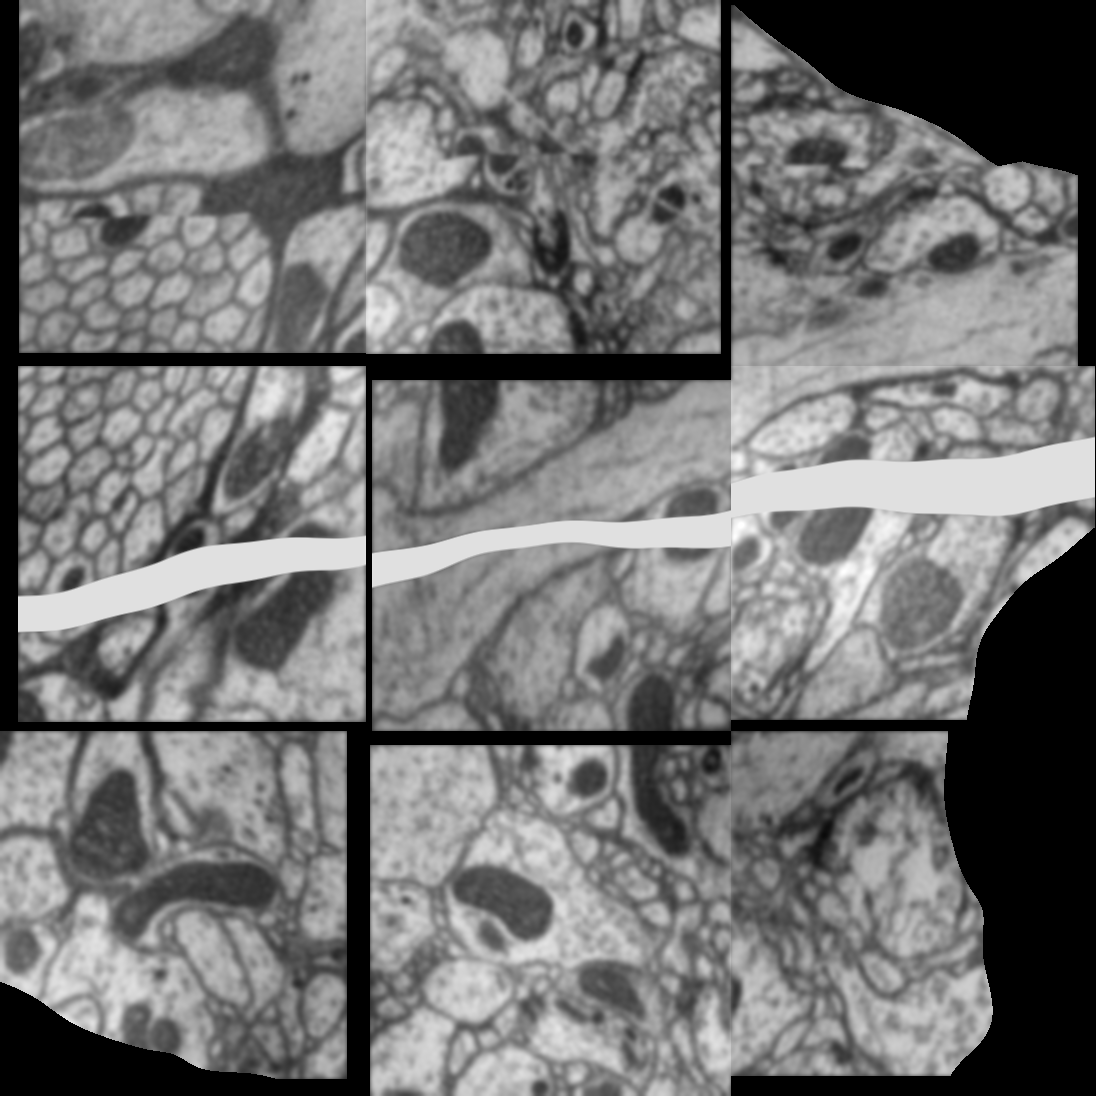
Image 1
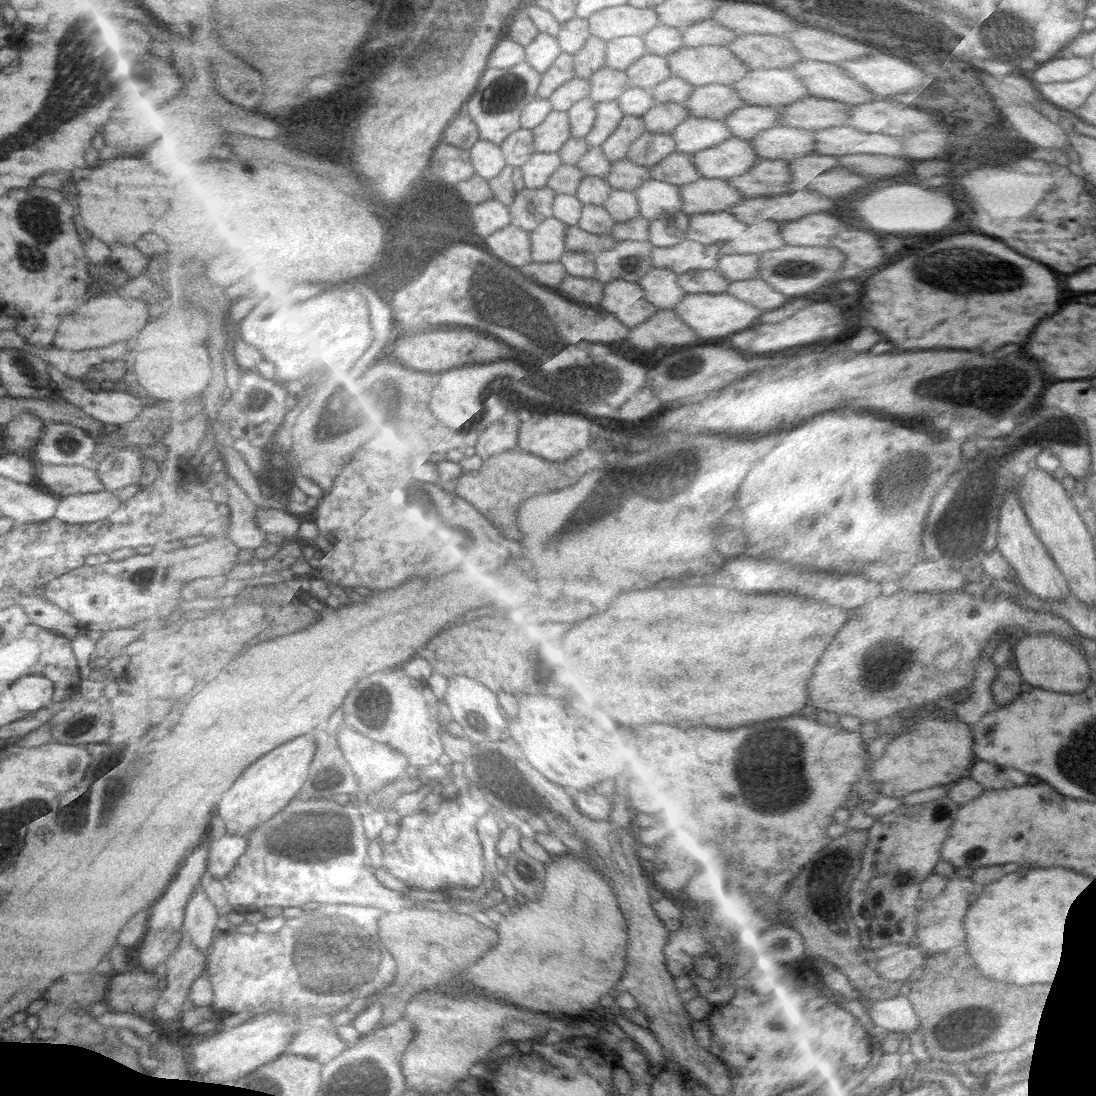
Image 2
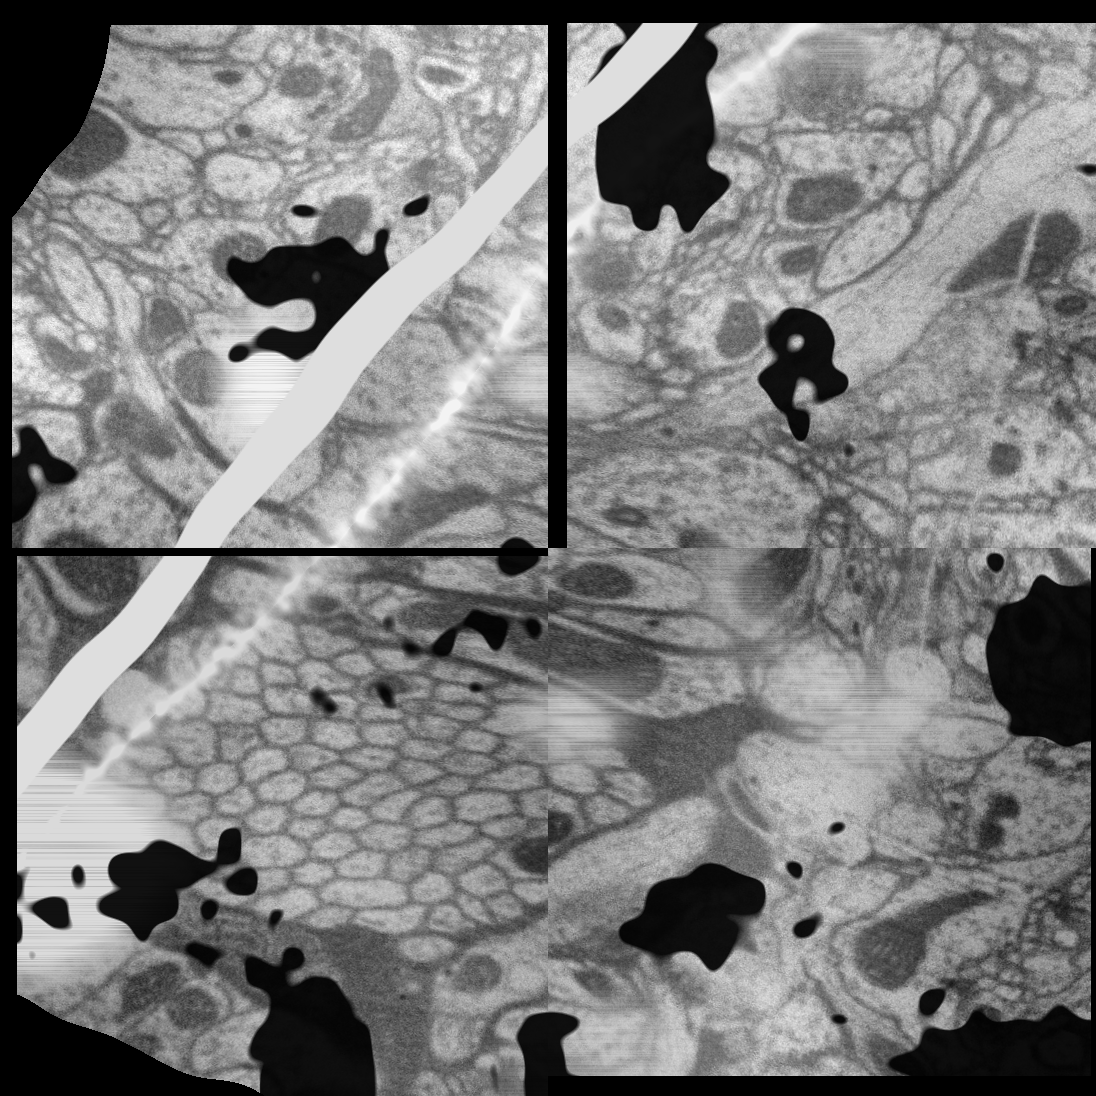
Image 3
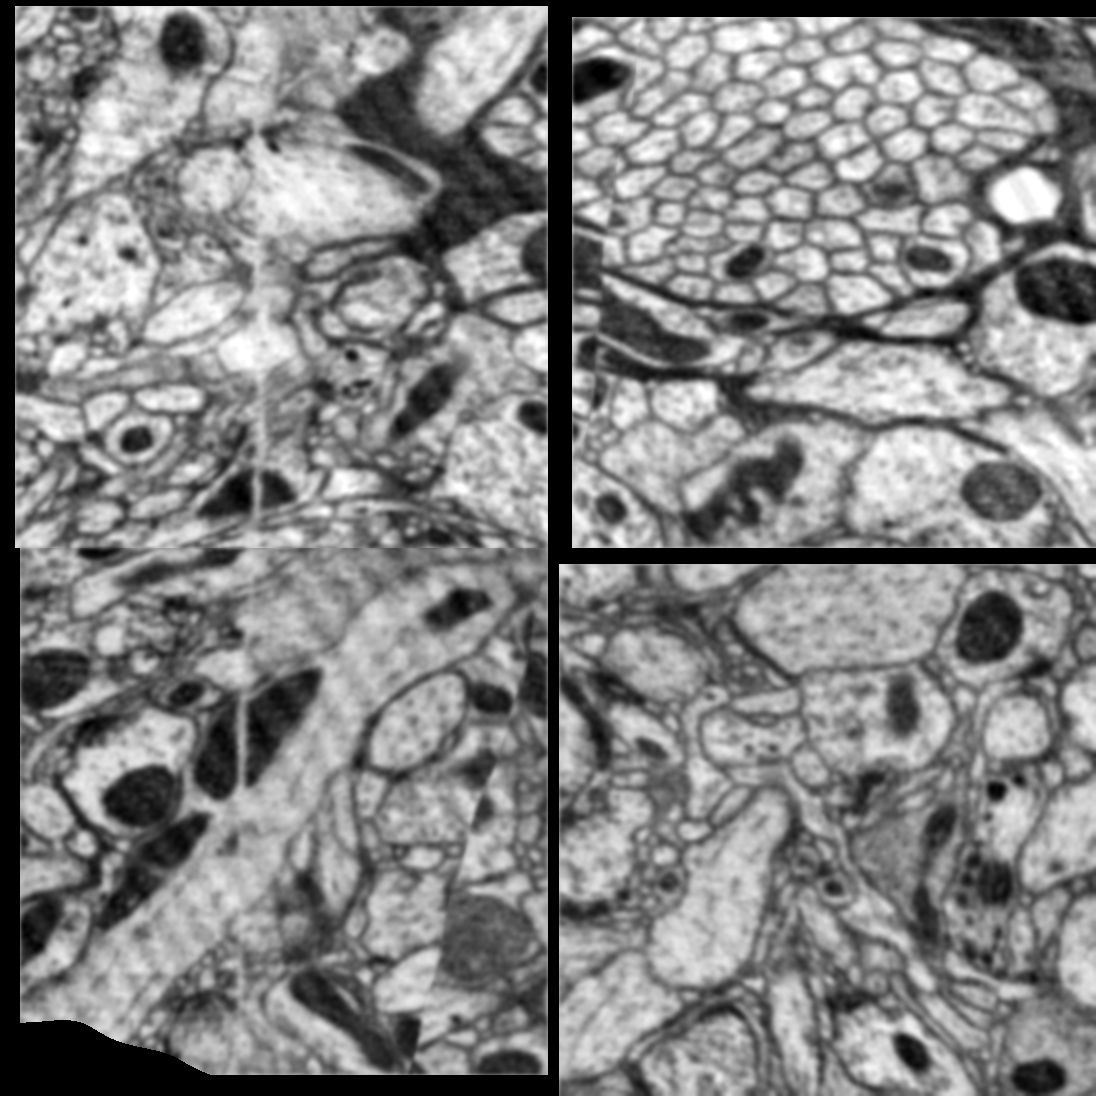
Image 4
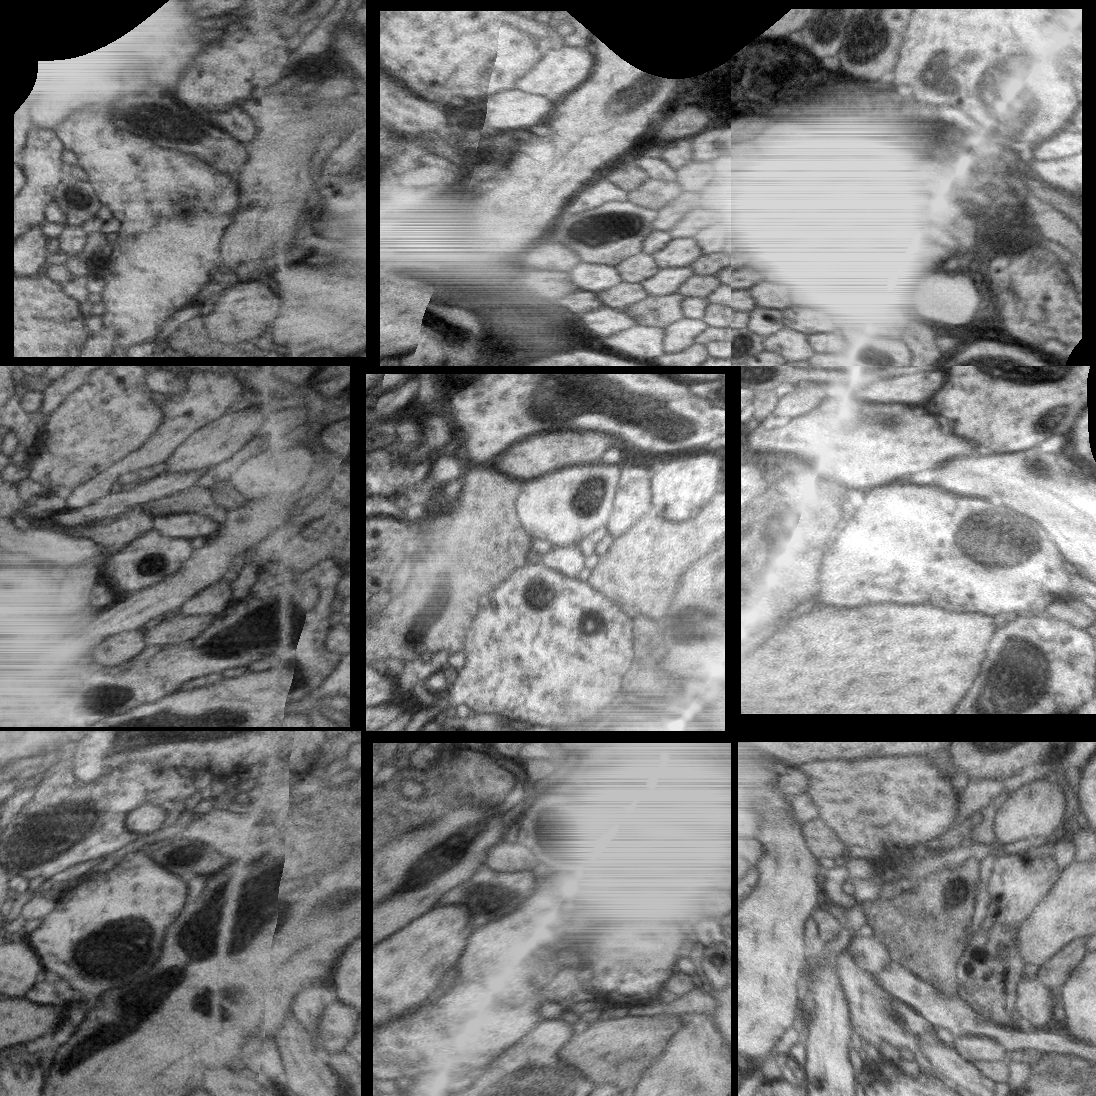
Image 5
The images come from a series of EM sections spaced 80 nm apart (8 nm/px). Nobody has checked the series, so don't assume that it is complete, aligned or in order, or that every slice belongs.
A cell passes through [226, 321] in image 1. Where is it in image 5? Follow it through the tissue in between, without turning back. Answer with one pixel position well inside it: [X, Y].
[681, 335]

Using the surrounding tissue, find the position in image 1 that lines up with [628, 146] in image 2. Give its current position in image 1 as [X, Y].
[88, 387]

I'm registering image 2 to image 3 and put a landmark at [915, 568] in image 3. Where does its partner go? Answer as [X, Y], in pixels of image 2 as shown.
[189, 453]

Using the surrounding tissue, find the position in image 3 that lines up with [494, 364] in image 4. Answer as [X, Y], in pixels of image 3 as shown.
[727, 577]

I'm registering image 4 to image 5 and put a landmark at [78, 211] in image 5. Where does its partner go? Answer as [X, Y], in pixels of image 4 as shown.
[83, 27]

